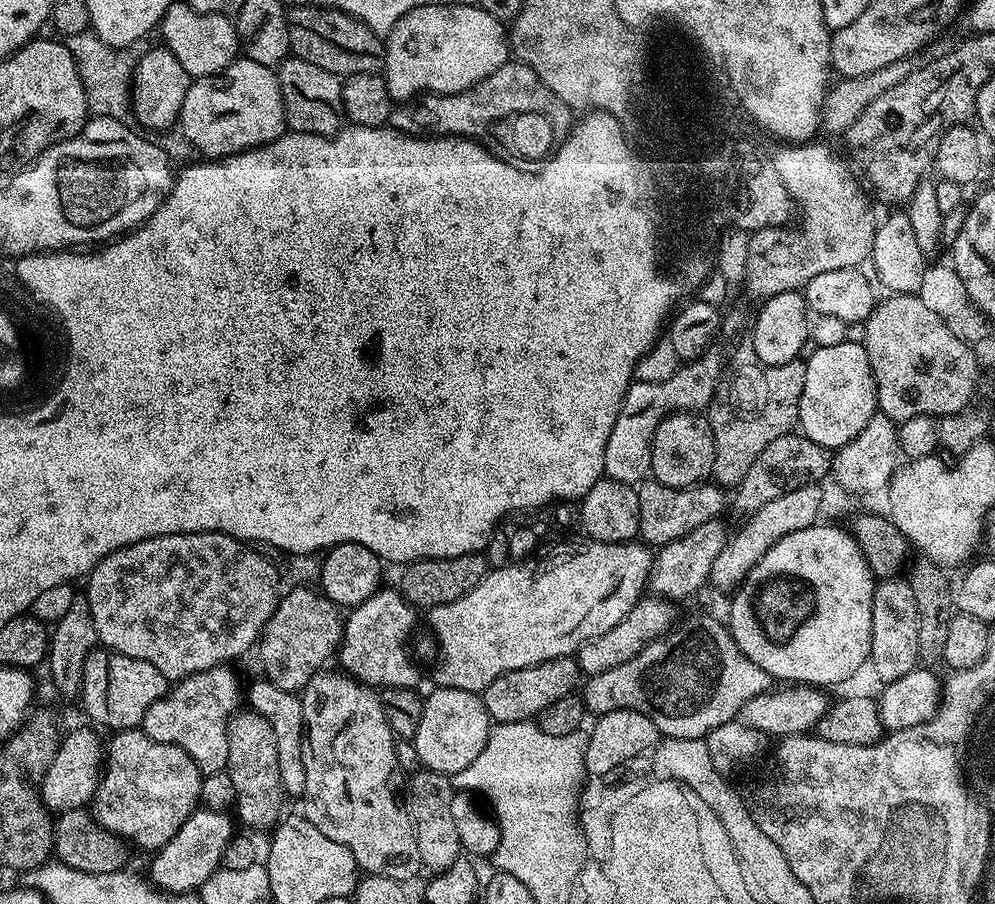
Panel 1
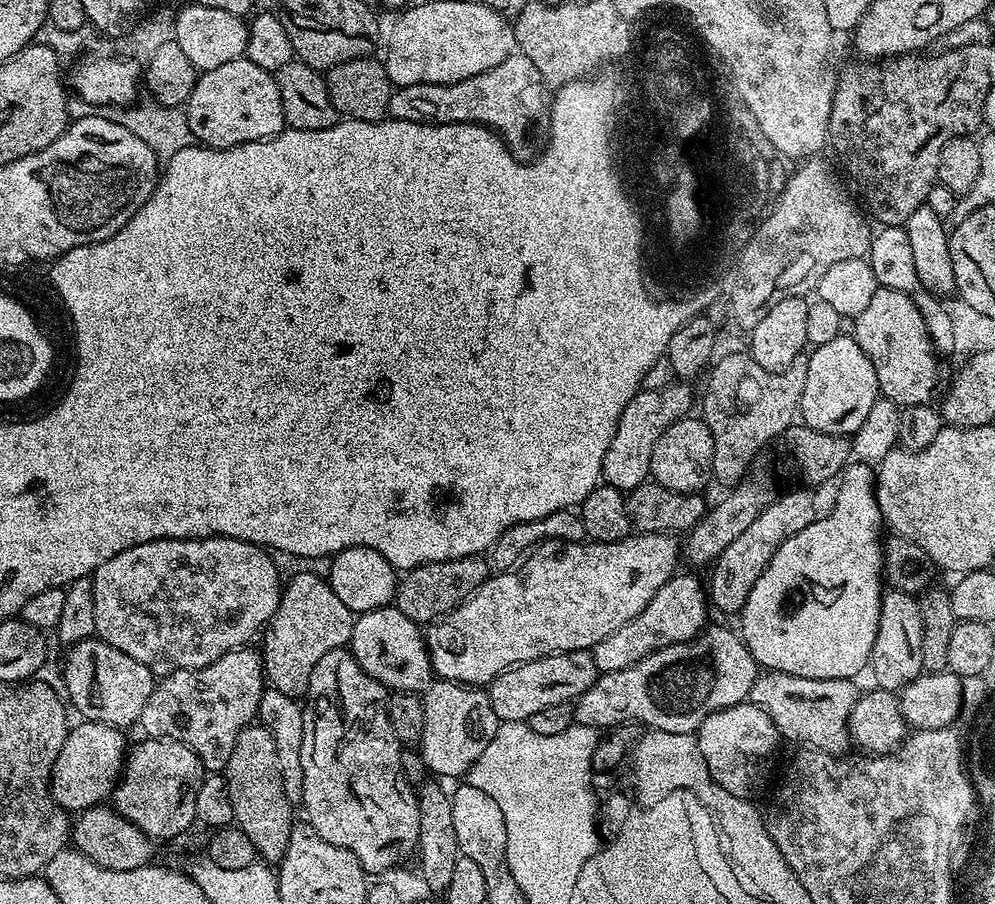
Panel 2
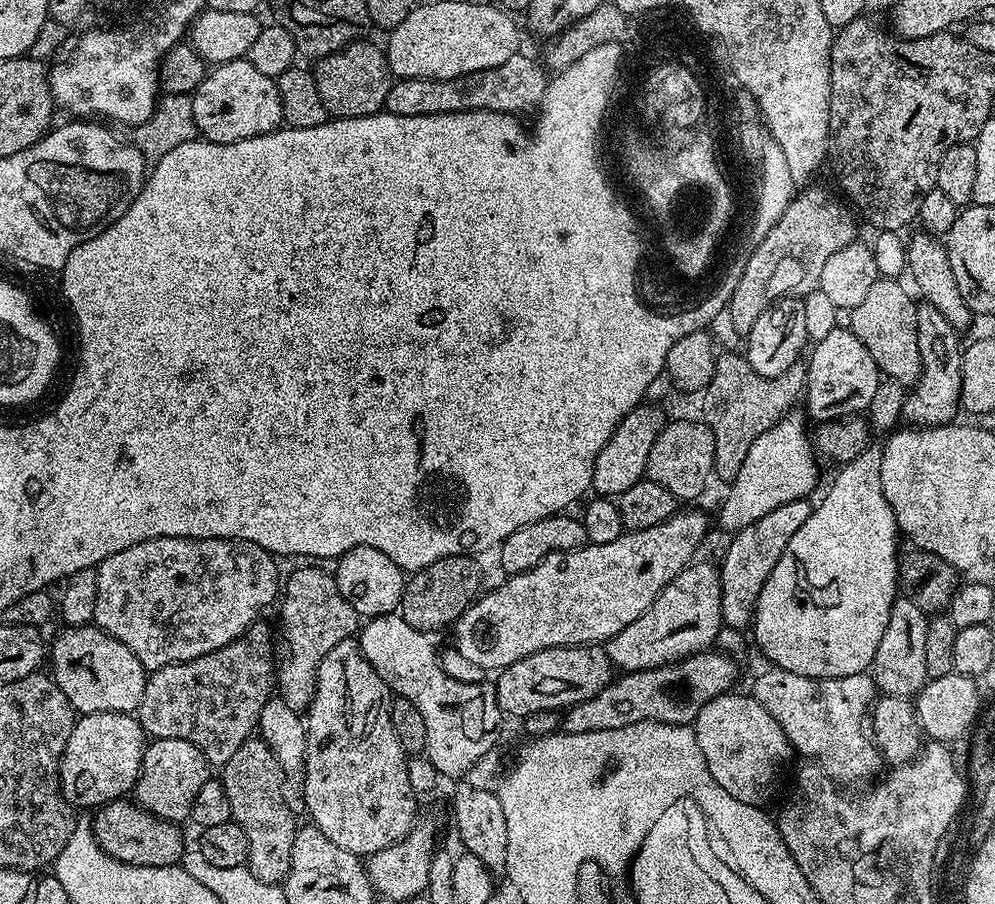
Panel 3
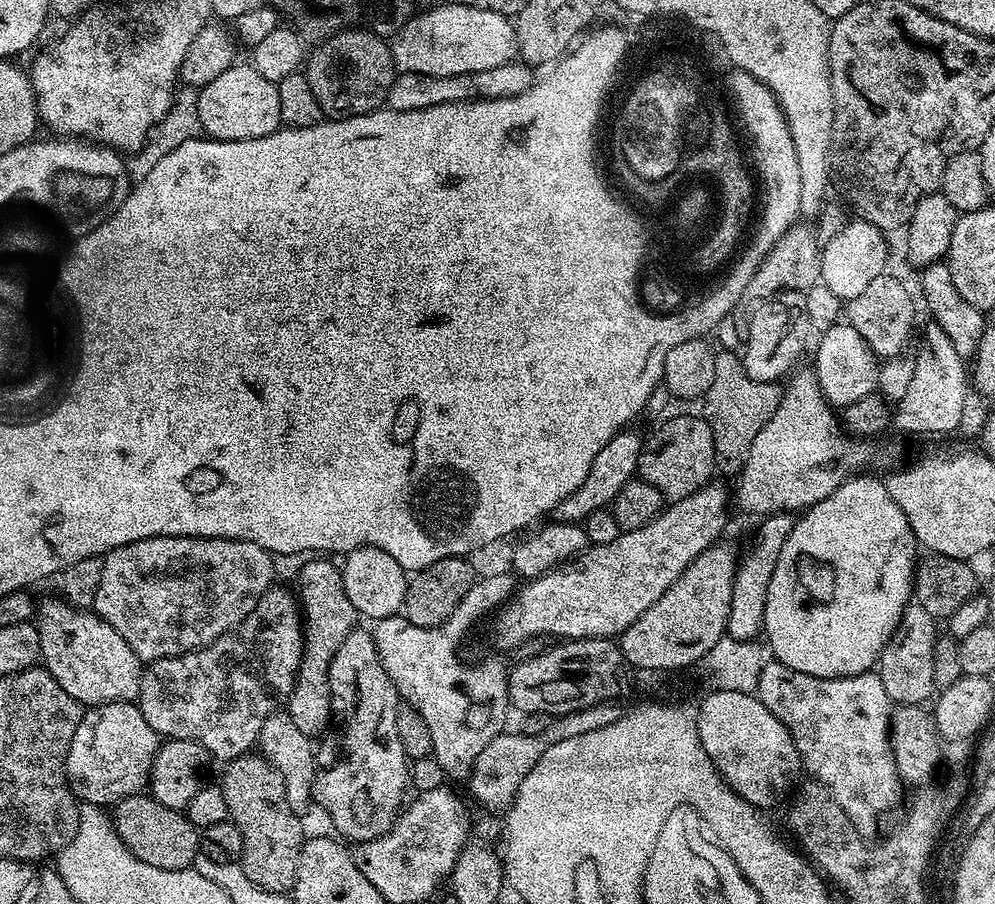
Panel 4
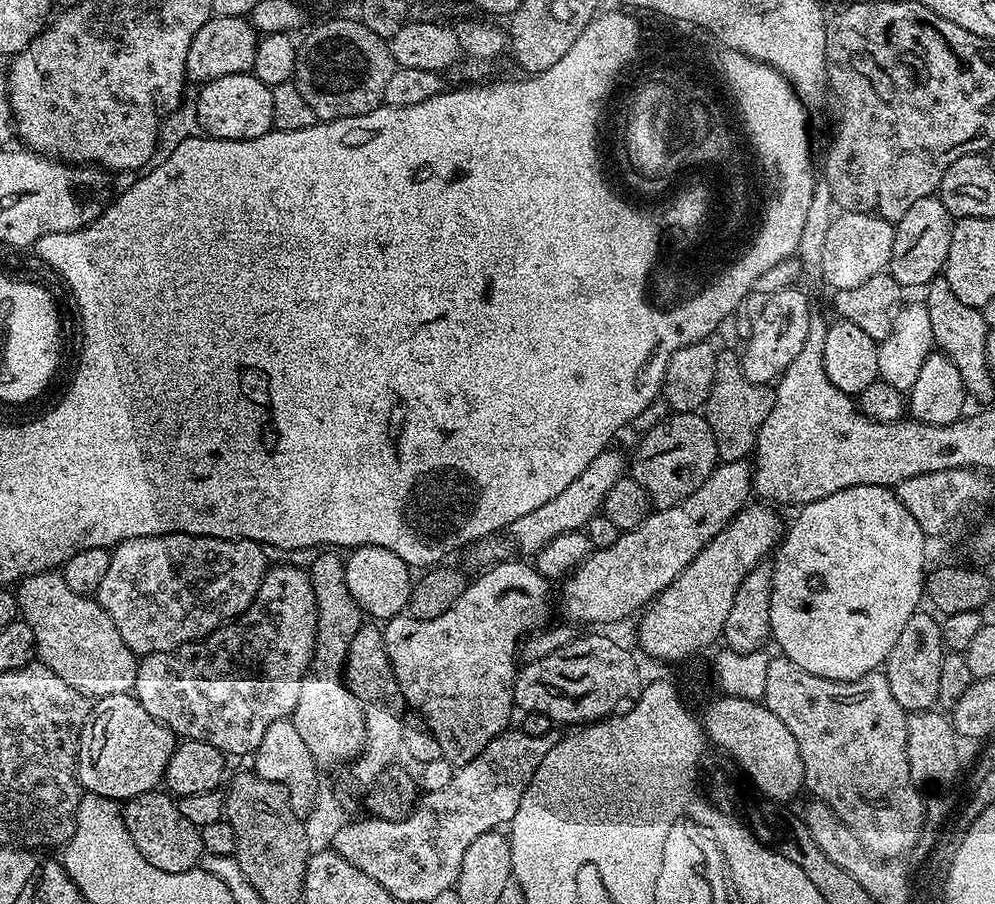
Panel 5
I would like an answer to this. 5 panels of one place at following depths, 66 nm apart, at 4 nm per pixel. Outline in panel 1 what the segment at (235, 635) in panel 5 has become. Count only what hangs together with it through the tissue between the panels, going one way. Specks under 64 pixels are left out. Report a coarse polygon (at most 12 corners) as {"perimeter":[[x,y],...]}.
{"perimeter":[[228,666],[175,681],[144,715],[201,777],[228,767],[242,684]]}

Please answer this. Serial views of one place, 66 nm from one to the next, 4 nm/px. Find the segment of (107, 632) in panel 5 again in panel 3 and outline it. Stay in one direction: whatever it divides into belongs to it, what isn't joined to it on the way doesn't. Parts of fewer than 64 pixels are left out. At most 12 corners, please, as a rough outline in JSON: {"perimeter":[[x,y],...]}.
{"perimeter":[[92,624],[50,644],[77,713],[135,713],[148,672]]}

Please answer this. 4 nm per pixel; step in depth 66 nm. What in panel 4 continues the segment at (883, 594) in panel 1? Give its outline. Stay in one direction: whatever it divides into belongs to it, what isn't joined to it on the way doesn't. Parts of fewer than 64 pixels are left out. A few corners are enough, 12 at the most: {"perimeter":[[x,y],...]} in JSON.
{"perimeter":[[905,608],[878,661],[893,705],[933,699],[938,621]]}

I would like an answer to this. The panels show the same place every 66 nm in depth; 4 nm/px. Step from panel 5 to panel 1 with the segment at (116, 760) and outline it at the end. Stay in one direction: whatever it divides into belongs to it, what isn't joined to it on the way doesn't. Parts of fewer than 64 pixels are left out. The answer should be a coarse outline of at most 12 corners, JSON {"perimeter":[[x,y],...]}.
{"perimeter":[[67,733],[40,797],[53,813],[93,803],[106,764],[101,733]]}

